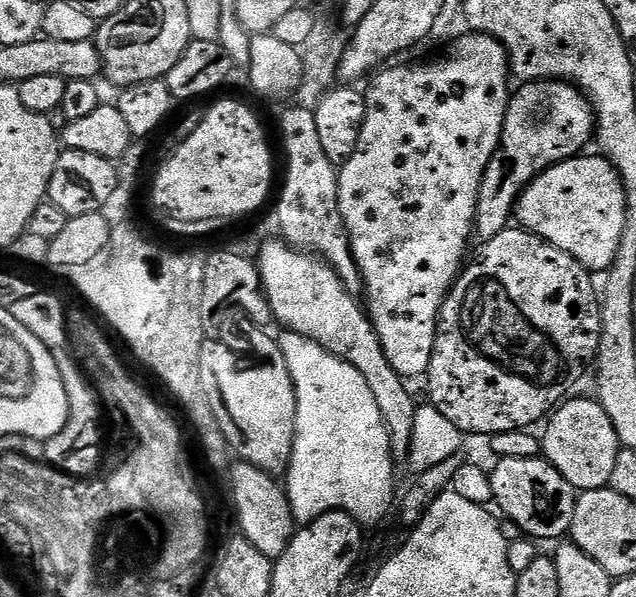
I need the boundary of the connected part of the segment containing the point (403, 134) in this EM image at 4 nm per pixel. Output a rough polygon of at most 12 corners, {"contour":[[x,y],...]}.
{"contour":[[386,66],[338,168],[392,370],[425,377],[512,69]]}

